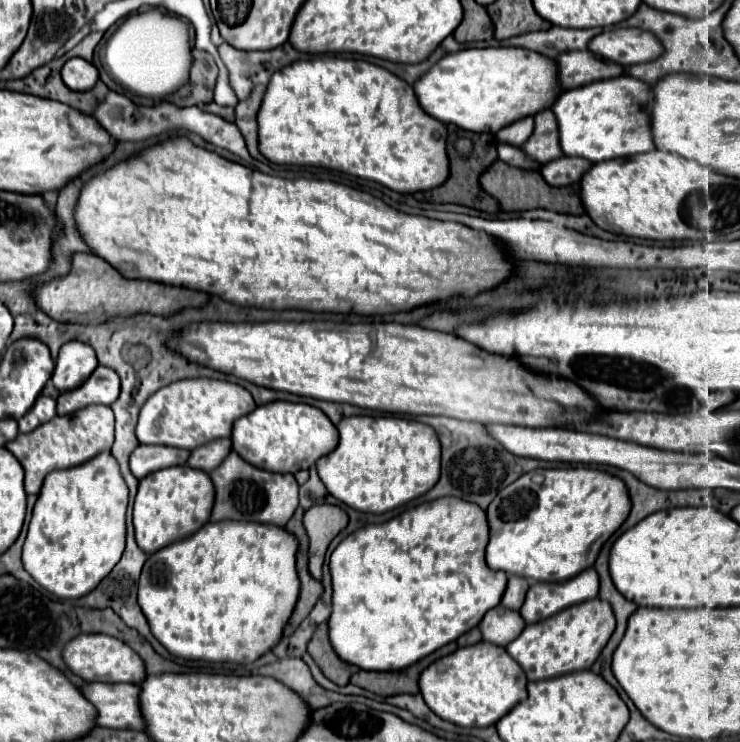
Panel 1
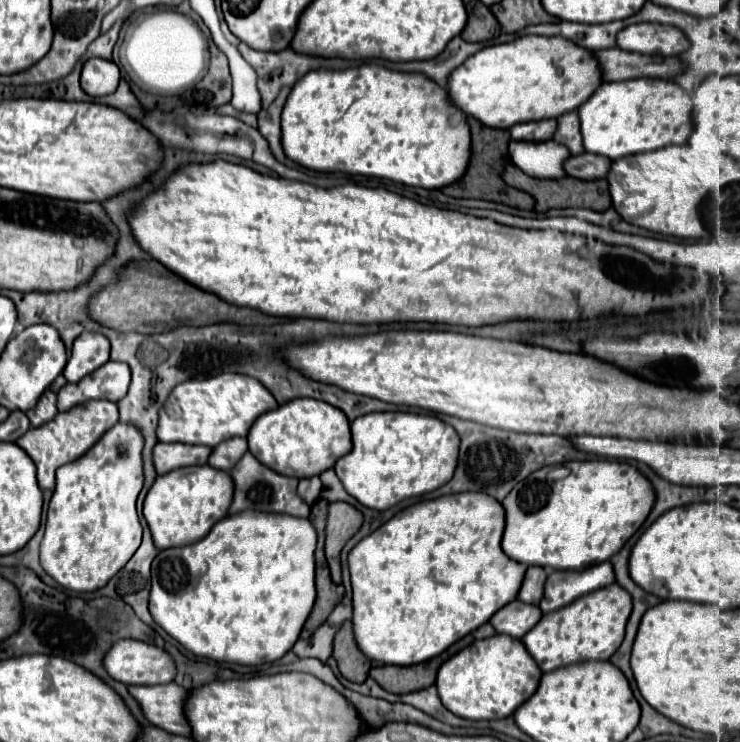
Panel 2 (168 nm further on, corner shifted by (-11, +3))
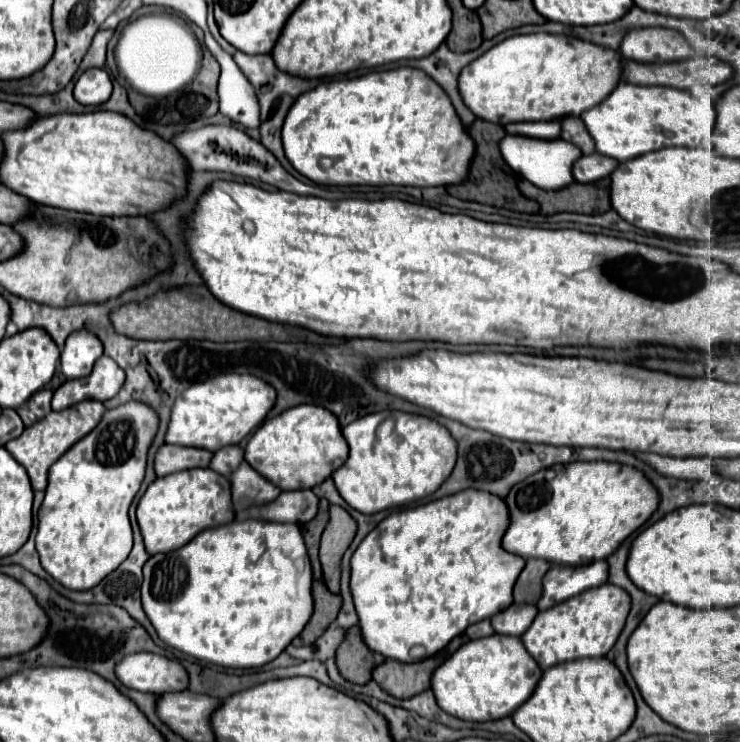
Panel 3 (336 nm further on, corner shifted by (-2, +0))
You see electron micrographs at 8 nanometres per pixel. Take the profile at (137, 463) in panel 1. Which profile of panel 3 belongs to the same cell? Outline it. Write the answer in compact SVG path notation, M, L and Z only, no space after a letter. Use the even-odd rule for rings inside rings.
M162 445L154 457L154 469L158 477L164 477L164 475L178 473L184 469L208 467L210 459L212 459L212 453L206 449L182 447L182 445Z

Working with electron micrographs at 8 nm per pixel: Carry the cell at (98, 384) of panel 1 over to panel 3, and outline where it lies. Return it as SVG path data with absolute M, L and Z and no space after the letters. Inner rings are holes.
M102 357L94 365L92 373L82 379L72 379L62 383L52 397L52 411L62 411L80 401L108 401L112 399L124 383L124 371L110 359Z

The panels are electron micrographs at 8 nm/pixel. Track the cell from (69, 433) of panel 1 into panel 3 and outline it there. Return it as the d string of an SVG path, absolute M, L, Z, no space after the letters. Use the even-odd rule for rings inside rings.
M82 401L64 411L52 411L50 415L46 415L46 419L40 419L32 427L24 429L24 433L18 439L12 439L10 443L6 443L6 449L28 471L32 487L36 491L44 491L48 484L50 465L54 461L58 461L74 443L78 443L82 437L86 437L100 423L104 411L106 411L106 407L100 401Z

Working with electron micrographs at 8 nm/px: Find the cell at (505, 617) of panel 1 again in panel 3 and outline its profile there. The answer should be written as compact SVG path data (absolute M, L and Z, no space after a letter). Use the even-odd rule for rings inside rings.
M510 605L508 609L496 613L490 623L494 627L496 633L500 635L514 635L514 637L520 637L528 627L530 623L534 621L538 609L536 605Z

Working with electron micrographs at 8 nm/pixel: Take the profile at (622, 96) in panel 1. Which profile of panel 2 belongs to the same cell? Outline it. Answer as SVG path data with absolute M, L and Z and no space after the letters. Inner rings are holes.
M659 78L605 82L577 112L581 118L585 150L611 160L669 144L685 144L693 134L691 96L679 84Z

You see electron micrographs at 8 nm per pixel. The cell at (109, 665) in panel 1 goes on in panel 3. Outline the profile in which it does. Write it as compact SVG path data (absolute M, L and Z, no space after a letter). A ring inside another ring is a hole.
M154 653L126 655L116 663L114 673L122 685L156 695L162 691L184 691L188 685L186 669L178 661Z

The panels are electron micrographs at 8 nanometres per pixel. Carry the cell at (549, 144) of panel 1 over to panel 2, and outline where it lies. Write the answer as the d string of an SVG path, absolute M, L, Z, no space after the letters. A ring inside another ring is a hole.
M567 112L559 116L557 122L559 126L557 126L553 140L559 144L565 144L573 156L583 152L583 140L579 136L579 116L575 116L575 112Z

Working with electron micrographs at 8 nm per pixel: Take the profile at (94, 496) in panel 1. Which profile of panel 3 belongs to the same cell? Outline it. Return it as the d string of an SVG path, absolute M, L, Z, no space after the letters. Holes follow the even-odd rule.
M124 403L106 411L102 423L50 467L46 497L38 511L36 551L42 567L66 589L92 589L130 555L128 509L142 485L146 453L156 429L158 417L150 407Z

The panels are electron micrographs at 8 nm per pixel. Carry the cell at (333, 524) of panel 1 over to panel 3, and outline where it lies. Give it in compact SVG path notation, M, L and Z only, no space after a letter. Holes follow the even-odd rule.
M330 505L330 521L320 541L320 563L324 583L332 593L340 591L340 559L356 535L356 521L338 505Z

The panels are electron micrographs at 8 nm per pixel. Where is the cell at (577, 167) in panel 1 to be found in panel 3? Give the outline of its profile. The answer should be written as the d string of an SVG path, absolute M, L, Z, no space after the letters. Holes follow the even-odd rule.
M592 153L592 155L580 157L574 163L572 175L574 175L574 179L578 183L592 183L592 181L608 177L616 169L616 165L618 165L618 161L614 161L614 159L606 157L606 155Z

